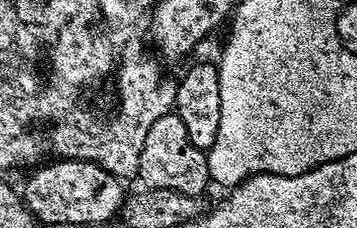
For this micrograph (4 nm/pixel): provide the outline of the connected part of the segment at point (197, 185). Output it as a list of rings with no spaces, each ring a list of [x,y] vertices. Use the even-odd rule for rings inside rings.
[[[174,112],[162,116],[146,132],[146,144],[142,144],[139,181],[148,188],[170,188],[179,194],[201,197],[210,186],[208,177],[208,155],[190,144],[190,136],[182,125],[182,120]]]

